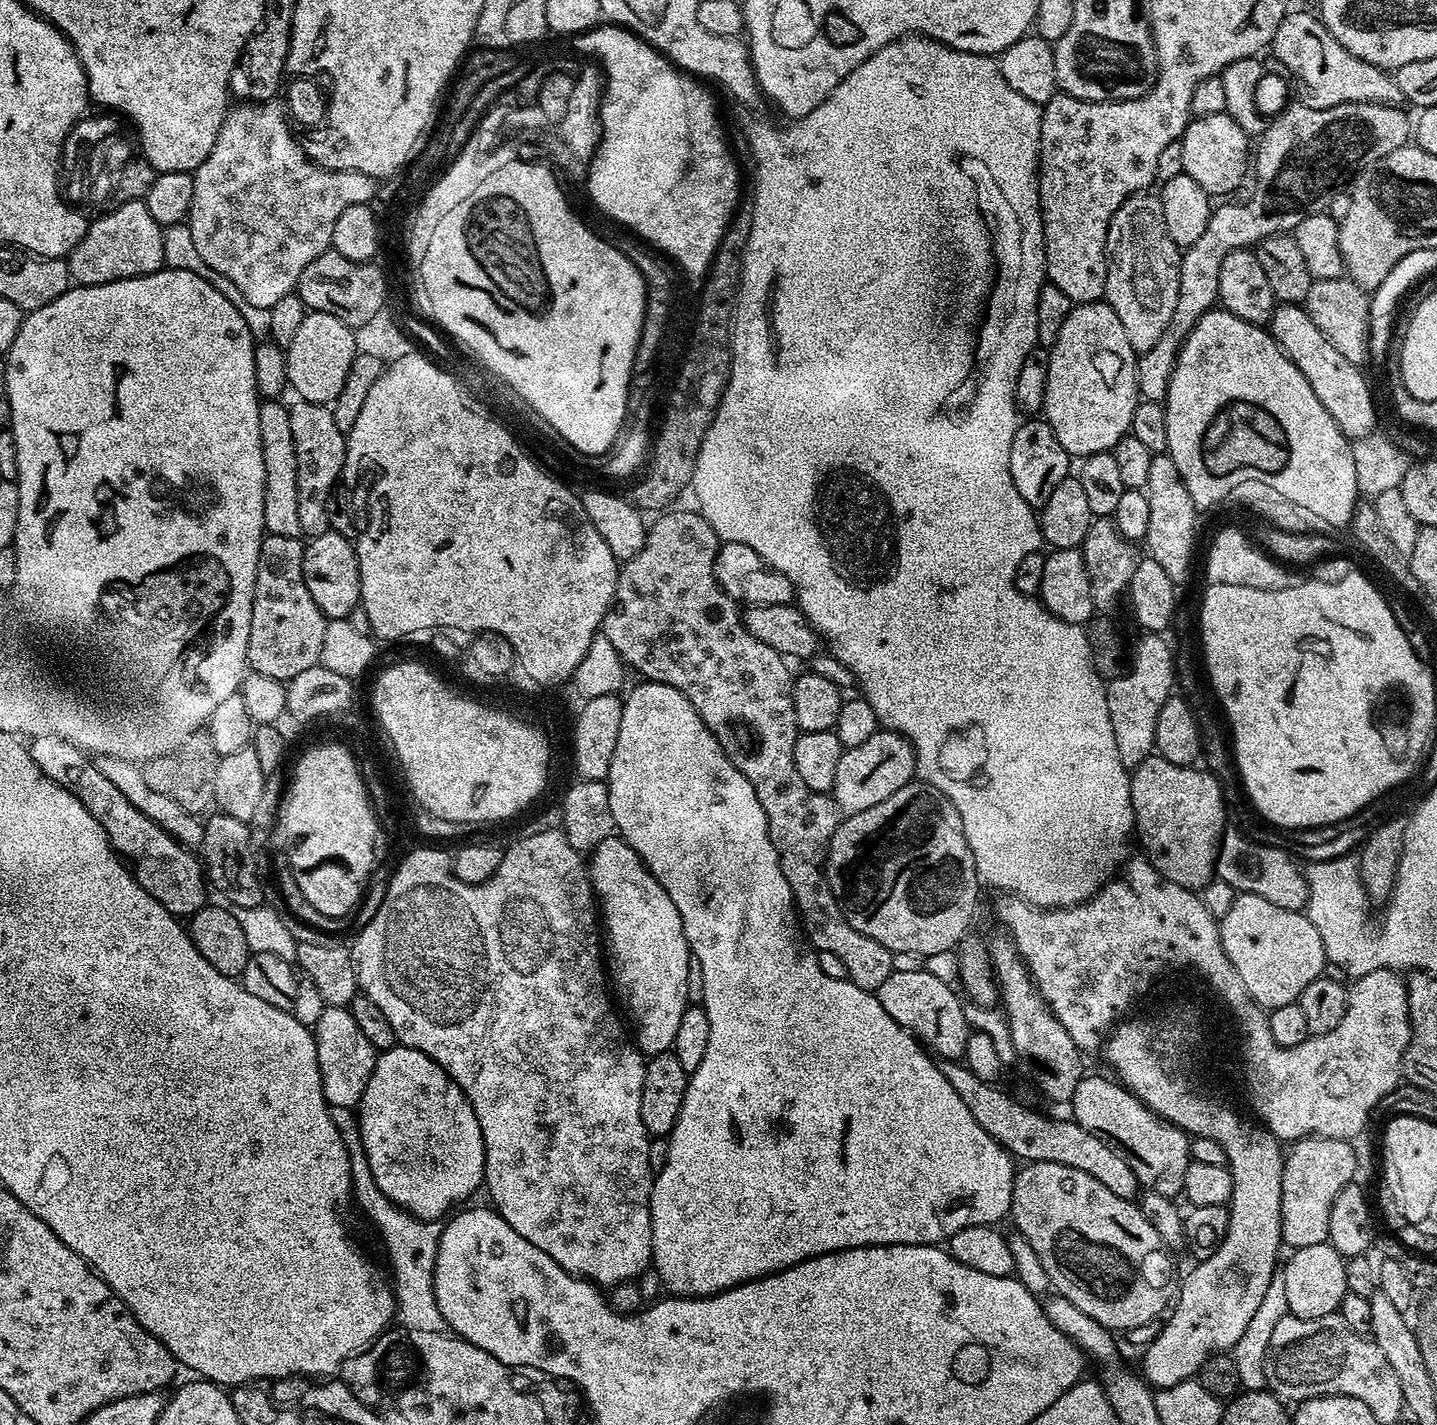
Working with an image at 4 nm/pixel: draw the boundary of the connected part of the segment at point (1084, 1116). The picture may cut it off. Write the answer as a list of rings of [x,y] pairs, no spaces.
[[[1092,1074],[1083,1076],[1078,1082],[1078,1086],[1075,1087],[1070,1101],[1071,1119],[1081,1124],[1090,1134],[1102,1138],[1102,1142],[1106,1142],[1106,1146],[1118,1150],[1118,1154],[1122,1154],[1122,1158],[1126,1158],[1126,1162],[1130,1162],[1130,1170],[1134,1170],[1134,1174],[1145,1189],[1163,1196],[1179,1197],[1184,1191],[1186,1166],[1192,1160],[1189,1133],[1185,1132],[1183,1128],[1179,1128],[1177,1124],[1171,1124],[1166,1117],[1159,1116],[1154,1109],[1143,1104],[1133,1092],[1129,1092],[1123,1084],[1115,1079],[1112,1080],[1107,1080],[1104,1076],[1092,1076]]]

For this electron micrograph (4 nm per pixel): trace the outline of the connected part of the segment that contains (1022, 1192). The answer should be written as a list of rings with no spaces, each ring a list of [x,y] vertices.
[[[1041,1160],[1025,1163],[1023,1167],[1024,1169],[1021,1167],[1017,1171],[1014,1182],[1010,1220],[1016,1223],[1015,1231],[1023,1235],[1027,1242],[1030,1242],[1035,1253],[1038,1254],[1038,1259],[1045,1266],[1046,1274],[1051,1280],[1051,1287],[1059,1295],[1065,1296],[1070,1302],[1074,1302],[1074,1306],[1078,1306],[1078,1310],[1082,1310],[1082,1314],[1090,1314],[1090,1318],[1094,1318],[1094,1322],[1120,1334],[1127,1333],[1128,1329],[1134,1326],[1153,1323],[1160,1318],[1158,1317],[1160,1315],[1163,1317],[1169,1311],[1178,1292],[1178,1276],[1176,1280],[1176,1268],[1172,1265],[1173,1253],[1164,1245],[1162,1238],[1158,1238],[1158,1230],[1154,1230],[1154,1226],[1150,1226],[1150,1222],[1146,1222],[1146,1218],[1140,1212],[1139,1207],[1132,1200],[1123,1200],[1118,1198],[1118,1194],[1110,1194],[1110,1190],[1106,1190],[1106,1186],[1102,1186],[1102,1182],[1098,1182],[1098,1178],[1094,1178],[1086,1170],[1078,1170],[1074,1166],[1059,1164],[1058,1162],[1042,1162]]]

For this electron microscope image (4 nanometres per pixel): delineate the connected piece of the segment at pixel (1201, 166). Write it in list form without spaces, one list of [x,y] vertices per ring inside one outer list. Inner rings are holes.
[[[1225,111],[1189,119],[1188,128],[1180,137],[1179,142],[1182,146],[1184,173],[1194,178],[1194,182],[1198,182],[1198,186],[1202,186],[1202,190],[1206,190],[1209,197],[1231,197],[1228,195],[1243,182],[1244,175],[1247,172],[1249,175],[1250,136]]]

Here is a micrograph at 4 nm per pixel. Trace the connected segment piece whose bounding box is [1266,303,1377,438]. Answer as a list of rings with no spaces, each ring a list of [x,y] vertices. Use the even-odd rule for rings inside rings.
[[[1277,303],[1272,312],[1272,319],[1266,325],[1271,332],[1274,342],[1298,366],[1298,370],[1310,382],[1310,390],[1326,406],[1326,414],[1334,418],[1334,422],[1344,431],[1349,438],[1368,436],[1377,427],[1376,404],[1372,401],[1372,392],[1368,389],[1368,380],[1363,376],[1361,365],[1346,362],[1342,354],[1331,342],[1326,339],[1326,334],[1314,326],[1314,321],[1305,308],[1299,304]]]

